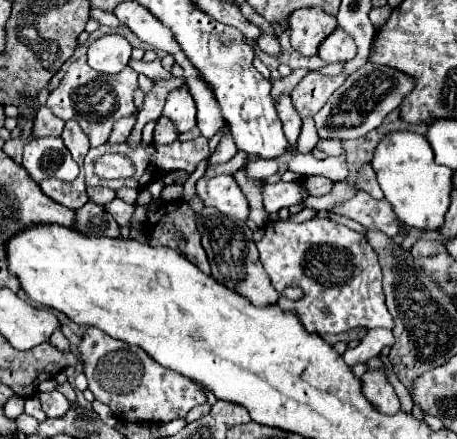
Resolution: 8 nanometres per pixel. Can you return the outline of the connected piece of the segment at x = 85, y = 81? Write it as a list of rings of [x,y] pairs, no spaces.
[[[79,57],[75,63],[71,63],[59,87],[49,95],[47,107],[63,121],[75,119],[83,127],[83,131],[89,135],[91,145],[97,147],[109,139],[113,125],[121,117],[129,117],[137,113],[137,107],[133,107],[135,89],[139,89],[139,83],[137,83],[137,73],[131,67],[115,75],[105,75],[105,73],[93,71],[87,65],[87,57]]]

